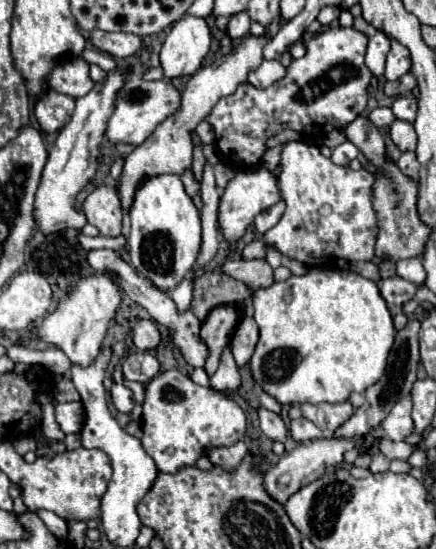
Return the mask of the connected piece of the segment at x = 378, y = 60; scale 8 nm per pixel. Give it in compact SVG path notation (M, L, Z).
M376 32L366 50L366 66L372 72L372 76L382 76L384 74L384 64L386 64L386 54L390 50L390 38L384 32Z

